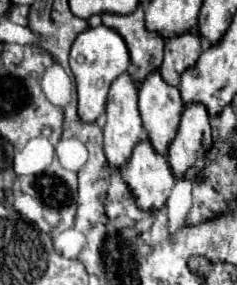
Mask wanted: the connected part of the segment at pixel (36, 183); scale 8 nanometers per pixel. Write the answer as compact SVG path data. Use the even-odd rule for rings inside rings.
M54 160L48 166L48 172L42 172L38 176L26 176L18 178L20 190L42 200L46 208L52 208L52 212L58 212L58 230L66 230L74 226L76 216L76 198L78 198L78 176L76 172L70 172L60 166L58 160Z

